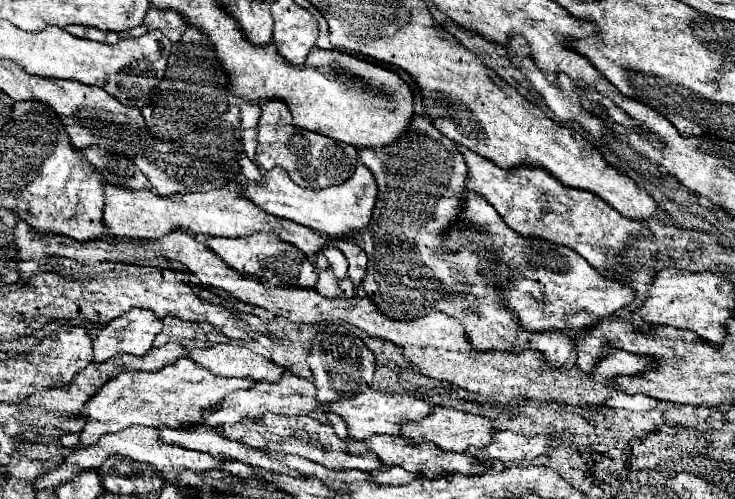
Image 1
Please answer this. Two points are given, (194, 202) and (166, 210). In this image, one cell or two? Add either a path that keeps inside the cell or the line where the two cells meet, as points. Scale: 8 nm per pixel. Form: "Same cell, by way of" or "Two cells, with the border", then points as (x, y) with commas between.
Same cell, by way of (182, 210)

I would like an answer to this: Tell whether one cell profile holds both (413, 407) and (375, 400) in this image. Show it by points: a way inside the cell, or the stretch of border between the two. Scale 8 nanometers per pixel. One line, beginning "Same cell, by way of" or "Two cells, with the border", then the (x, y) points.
Same cell, by way of (393, 409)

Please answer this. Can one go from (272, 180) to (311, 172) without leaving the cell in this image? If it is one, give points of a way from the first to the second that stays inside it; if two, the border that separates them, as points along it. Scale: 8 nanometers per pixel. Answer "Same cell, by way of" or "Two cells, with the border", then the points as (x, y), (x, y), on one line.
Two cells, with the border (263, 171), (280, 167), (282, 170), (287, 171), (289, 177), (299, 187), (316, 190), (340, 185), (351, 177)

